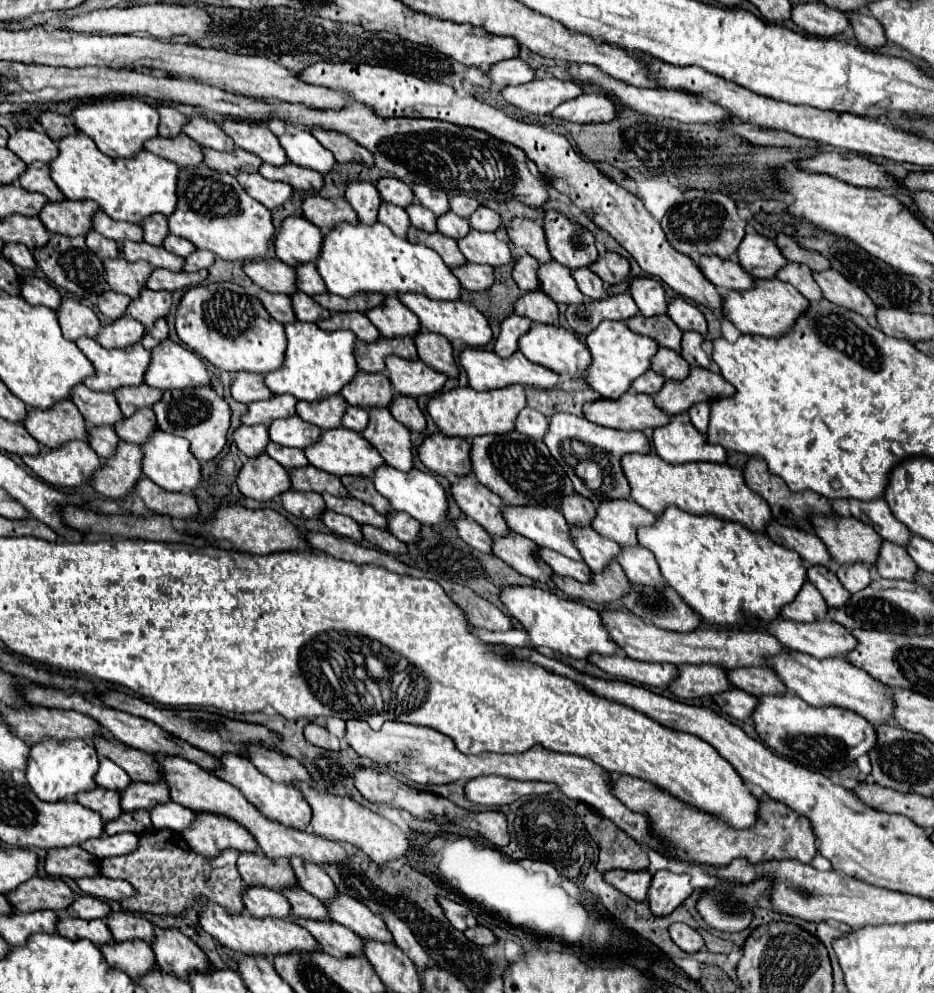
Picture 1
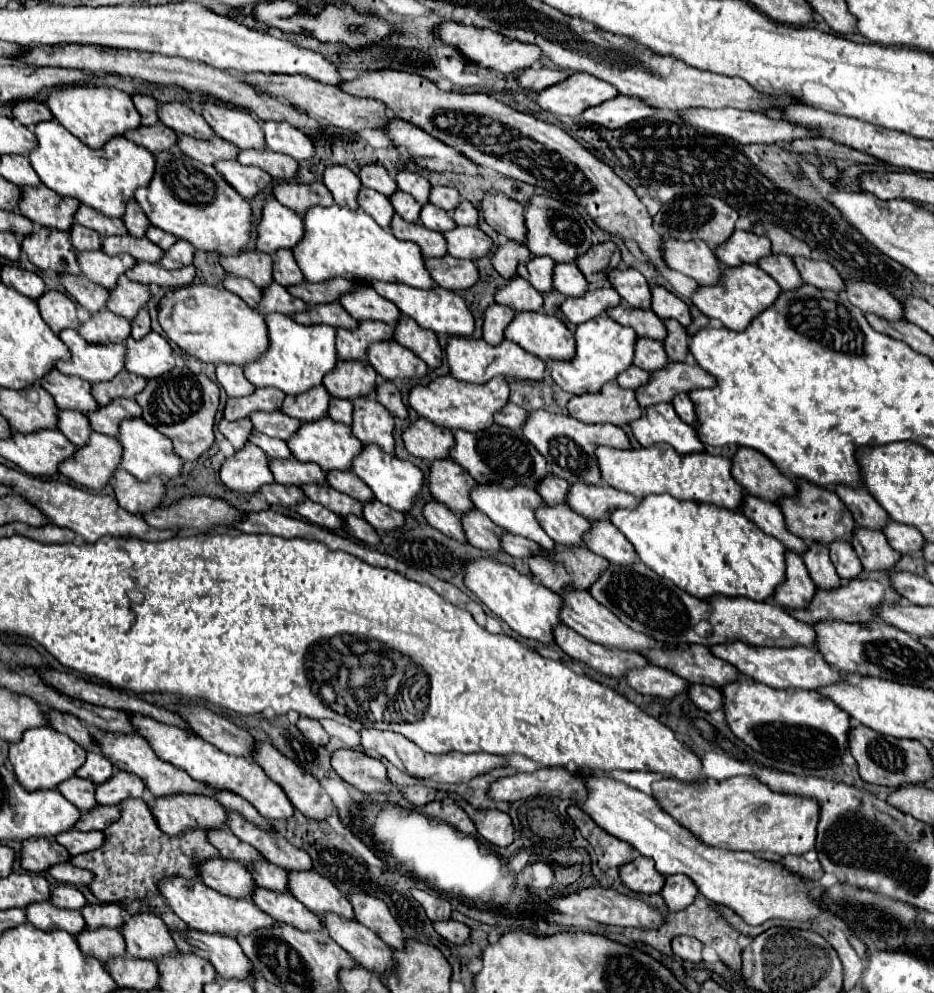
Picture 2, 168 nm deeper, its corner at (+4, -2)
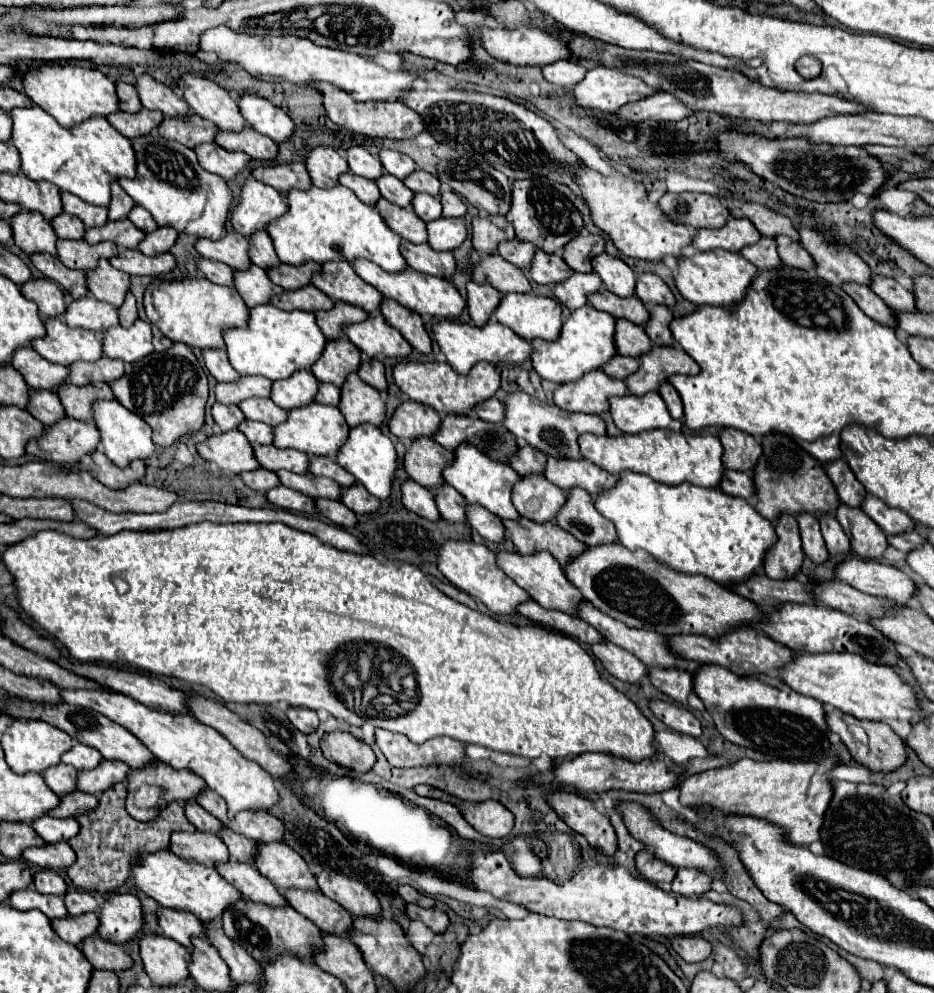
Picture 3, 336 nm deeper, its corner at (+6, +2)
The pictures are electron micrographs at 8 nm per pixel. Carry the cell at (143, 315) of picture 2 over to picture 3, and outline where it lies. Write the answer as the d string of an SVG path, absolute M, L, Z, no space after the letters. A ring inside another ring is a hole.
M128 292L128 296L124 298L124 304L118 308L118 318L120 318L120 326L128 328L134 324L134 320L138 318L138 312L136 312L136 300L134 296Z

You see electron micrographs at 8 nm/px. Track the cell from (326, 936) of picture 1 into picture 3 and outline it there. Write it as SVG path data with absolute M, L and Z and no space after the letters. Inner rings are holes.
M228 860L224 864L214 864L214 868L240 894L244 894L246 898L250 898L254 902L264 902L264 904L272 904L272 906L284 906L284 904L288 904L284 900L284 896L280 896L280 892L274 888L274 884L268 878L260 876L248 864L240 864L236 860Z

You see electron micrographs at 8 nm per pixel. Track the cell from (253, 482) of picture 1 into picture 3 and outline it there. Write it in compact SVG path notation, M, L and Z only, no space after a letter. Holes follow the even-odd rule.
M236 430L212 434L206 442L200 442L196 450L204 460L214 462L224 472L240 474L260 468L254 458L252 446L248 444L248 440L244 440L244 434Z

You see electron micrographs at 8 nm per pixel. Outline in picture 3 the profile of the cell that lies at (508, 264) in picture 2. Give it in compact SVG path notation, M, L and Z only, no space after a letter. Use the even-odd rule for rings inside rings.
M478 214L472 220L472 244L480 254L496 252L498 240L512 240L514 228L504 216L484 216Z

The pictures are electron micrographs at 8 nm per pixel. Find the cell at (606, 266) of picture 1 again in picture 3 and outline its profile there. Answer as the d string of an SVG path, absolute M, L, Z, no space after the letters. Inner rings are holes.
M578 234L574 240L570 240L564 250L562 258L574 272L592 272L592 256L598 256L604 252L604 238L602 236L582 236Z

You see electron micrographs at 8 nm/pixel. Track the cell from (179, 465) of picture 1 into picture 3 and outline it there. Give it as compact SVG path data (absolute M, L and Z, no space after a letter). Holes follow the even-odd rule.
M96 400L92 404L92 416L94 416L94 424L100 432L100 444L102 444L102 452L118 466L126 466L130 460L134 458L148 458L154 454L156 446L152 442L152 430L148 428L148 424L136 416L134 412L130 412L128 408L124 408L118 400Z

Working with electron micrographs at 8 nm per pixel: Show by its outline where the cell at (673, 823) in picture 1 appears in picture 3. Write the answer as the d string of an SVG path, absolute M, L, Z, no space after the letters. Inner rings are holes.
M742 758L726 768L708 770L702 774L688 776L680 784L682 806L712 806L724 814L752 814L772 824L784 826L790 842L798 846L810 846L820 840L820 828L824 812L832 800L832 782L828 772L838 766L838 758L824 760L770 760L758 762Z

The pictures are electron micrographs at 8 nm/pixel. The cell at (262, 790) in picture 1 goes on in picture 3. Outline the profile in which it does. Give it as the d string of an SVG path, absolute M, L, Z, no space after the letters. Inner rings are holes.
M60 690L60 696L68 704L90 708L104 714L112 722L118 722L130 730L158 760L172 764L174 768L190 768L210 790L218 792L226 800L232 814L248 808L266 810L278 800L274 780L262 766L244 758L224 736L220 736L214 728L200 724L190 714L170 714L106 690Z

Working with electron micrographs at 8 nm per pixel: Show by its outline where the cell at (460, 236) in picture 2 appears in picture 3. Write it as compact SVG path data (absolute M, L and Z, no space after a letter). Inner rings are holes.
M436 218L426 224L428 244L434 250L454 250L466 238L466 228L462 218Z

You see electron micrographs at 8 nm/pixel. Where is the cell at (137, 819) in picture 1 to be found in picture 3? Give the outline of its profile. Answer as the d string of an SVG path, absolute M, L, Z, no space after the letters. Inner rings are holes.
M72 790L70 794L60 796L60 804L56 808L52 808L48 814L54 818L74 818L80 812L88 812L92 808L96 808L96 796L92 794L84 794L80 790Z

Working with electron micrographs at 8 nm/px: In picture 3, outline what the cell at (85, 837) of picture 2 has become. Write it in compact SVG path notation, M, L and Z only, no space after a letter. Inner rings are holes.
M48 814L36 818L30 826L36 828L36 834L48 844L60 842L60 840L70 840L80 830L74 818L52 818Z

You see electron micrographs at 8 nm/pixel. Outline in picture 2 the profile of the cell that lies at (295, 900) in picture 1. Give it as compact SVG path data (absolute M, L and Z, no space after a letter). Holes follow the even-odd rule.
M254 864L254 868L248 868L256 880L258 886L266 888L266 890L274 890L274 892L282 892L282 894L290 894L288 888L288 876L284 872L284 868L278 868L276 864Z

